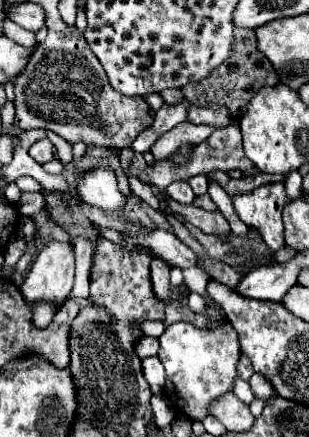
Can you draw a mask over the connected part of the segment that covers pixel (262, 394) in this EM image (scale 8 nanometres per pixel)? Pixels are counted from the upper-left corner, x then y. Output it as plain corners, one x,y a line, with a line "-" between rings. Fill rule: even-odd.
254,373
248,383
250,383
252,391
254,391
254,397
258,397
258,399
262,399
262,401
268,401
268,399
272,399
272,397
276,395
276,393
274,393
274,387
268,383
268,379
266,379
264,375

